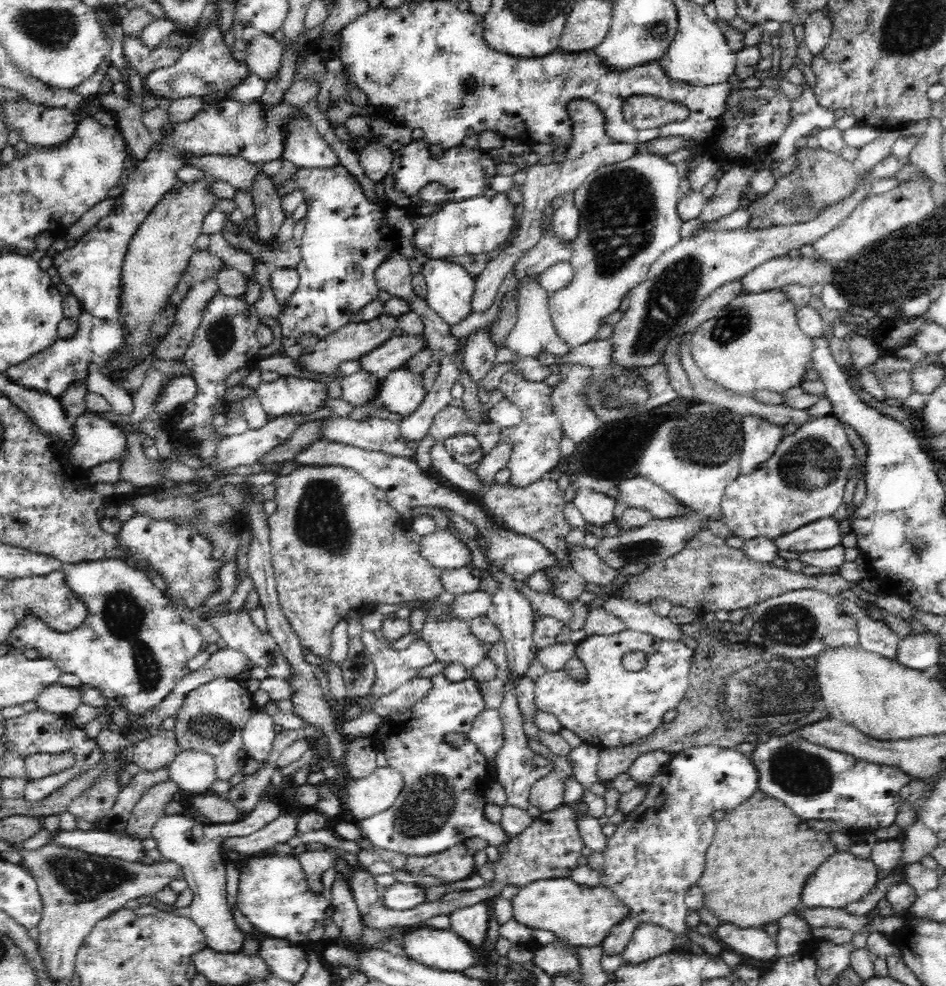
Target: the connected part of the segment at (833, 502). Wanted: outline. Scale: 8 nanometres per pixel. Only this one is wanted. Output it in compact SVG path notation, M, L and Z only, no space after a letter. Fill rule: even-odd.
M834 414L812 419L791 435L778 443L774 455L763 462L758 470L750 474L741 474L727 487L721 502L721 521L732 530L734 535L750 540L758 537L775 539L798 530L811 522L828 518L844 502L844 490L854 466L855 451L844 431L842 421Z

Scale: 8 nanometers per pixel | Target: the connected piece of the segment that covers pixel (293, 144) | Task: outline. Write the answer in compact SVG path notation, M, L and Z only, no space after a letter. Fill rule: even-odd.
M306 114L302 118L290 120L286 132L286 146L281 158L290 161L298 169L318 168L330 170L340 165L337 154L320 137L312 119Z

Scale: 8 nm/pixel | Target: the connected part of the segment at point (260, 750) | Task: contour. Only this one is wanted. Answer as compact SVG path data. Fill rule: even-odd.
M255 711L243 730L242 743L247 754L264 765L268 762L276 736L274 720L265 711Z

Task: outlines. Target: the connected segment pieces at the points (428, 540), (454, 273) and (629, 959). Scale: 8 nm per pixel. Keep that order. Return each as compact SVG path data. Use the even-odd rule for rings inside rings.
M446 529L422 536L418 546L420 555L430 561L432 566L442 570L464 568L471 562L470 546L454 537Z
M428 259L423 263L420 273L427 284L427 302L446 324L452 326L465 320L472 312L472 300L475 291L475 277L471 276L458 262L444 259Z
M650 922L641 923L622 952L624 962L640 965L659 954L670 952L673 950L674 935L670 930L651 925Z

